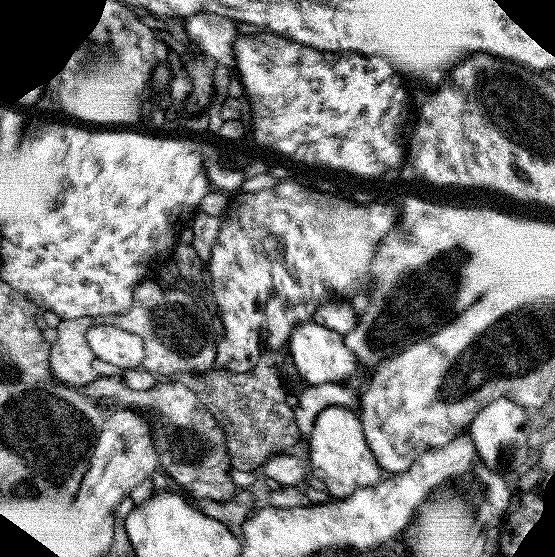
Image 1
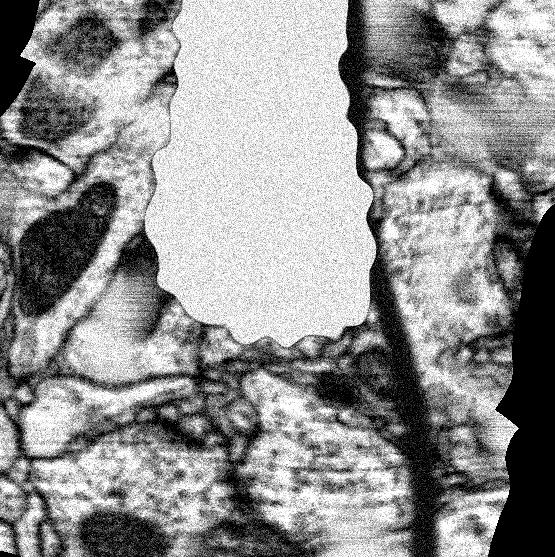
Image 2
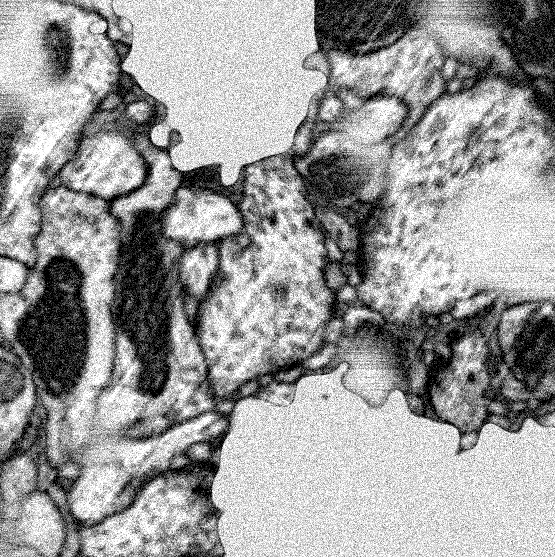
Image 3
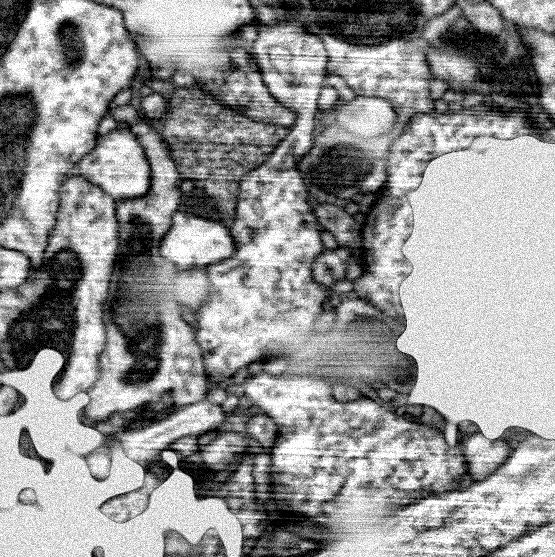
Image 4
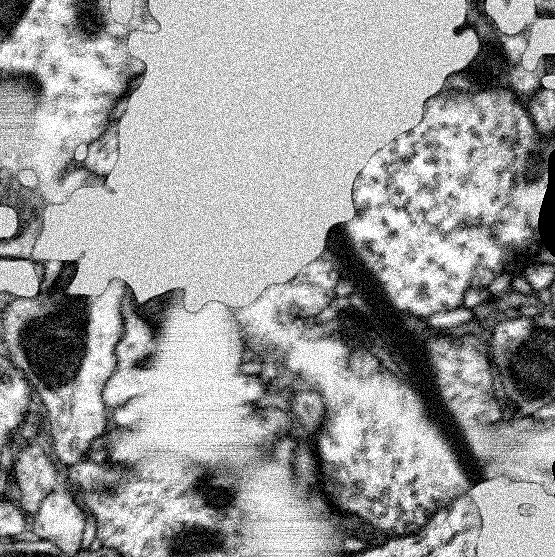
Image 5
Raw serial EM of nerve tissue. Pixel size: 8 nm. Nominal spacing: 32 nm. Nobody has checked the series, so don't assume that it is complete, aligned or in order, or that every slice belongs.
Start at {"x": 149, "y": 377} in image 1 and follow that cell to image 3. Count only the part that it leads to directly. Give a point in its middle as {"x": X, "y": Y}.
{"x": 331, "y": 109}

